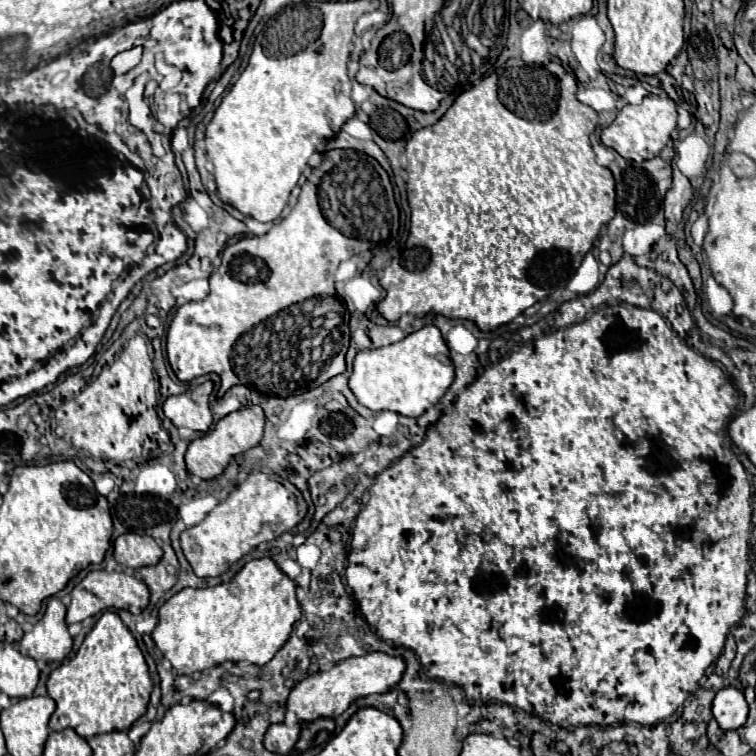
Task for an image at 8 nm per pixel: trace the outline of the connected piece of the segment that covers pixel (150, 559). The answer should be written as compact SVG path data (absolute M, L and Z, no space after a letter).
M123 534L113 542L113 558L123 568L155 566L163 556L163 550L151 536Z

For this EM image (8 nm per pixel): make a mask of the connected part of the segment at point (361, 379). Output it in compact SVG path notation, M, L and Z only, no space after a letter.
M423 326L407 338L373 350L361 350L355 356L349 388L357 402L373 412L391 410L401 416L417 418L429 406L439 402L455 378L449 360L449 348L435 326Z

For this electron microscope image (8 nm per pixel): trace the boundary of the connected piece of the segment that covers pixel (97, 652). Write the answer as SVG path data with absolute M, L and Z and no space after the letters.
M103 612L93 630L85 636L75 658L55 668L47 680L47 694L57 704L49 728L73 728L81 738L127 730L145 714L151 688L153 682L133 634L115 612Z

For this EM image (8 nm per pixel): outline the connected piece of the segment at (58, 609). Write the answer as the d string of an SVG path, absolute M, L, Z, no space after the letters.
M61 600L47 602L43 618L19 642L19 652L37 662L61 662L73 648L73 638L65 624L65 606Z

